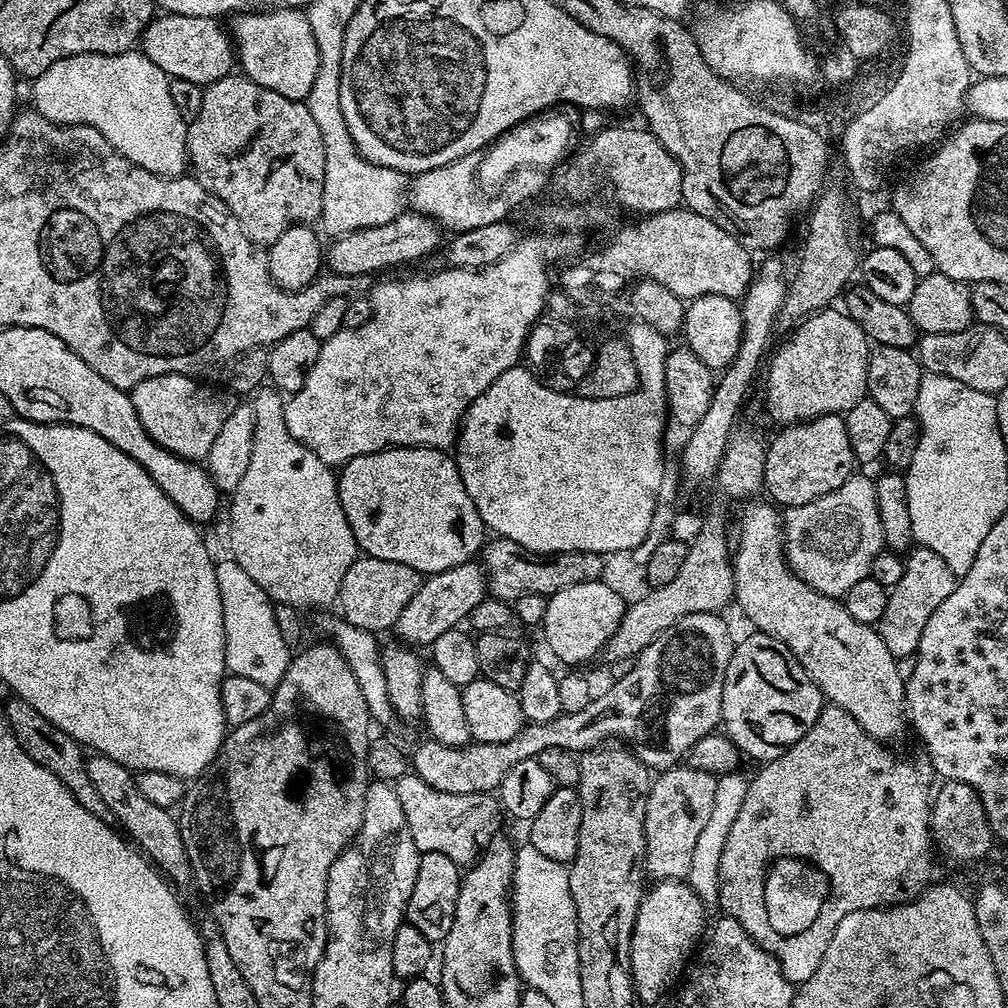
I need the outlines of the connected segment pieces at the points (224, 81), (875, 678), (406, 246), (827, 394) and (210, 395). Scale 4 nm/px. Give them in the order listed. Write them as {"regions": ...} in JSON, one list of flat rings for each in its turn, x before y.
{"regions":[[[243,74,226,75,203,91,202,110,188,125,186,134,188,163,195,180,236,215,244,233,257,246,272,244,282,230,292,224,319,221,324,205,326,158,322,150,322,133,310,115,307,103,258,86,258,82]],[[748,502,744,508,744,513,740,516,740,541,735,541,734,555,732,558,732,569,734,570,734,582,736,583,736,590,734,593,734,600,740,603,742,611,748,615,748,620,753,625,753,629,770,634,774,638,778,638,785,644,790,651,794,654,794,658,798,658,798,662,802,662,802,666,806,670,806,674,810,674,810,678,820,688,820,691,824,693,825,697,831,703,838,705,842,710,846,710,851,716,856,719,858,726,862,726,862,730,866,730,866,734,870,734,875,740,881,742,889,742,888,740,896,740,903,734,904,728,909,727,910,721,908,713,906,711,906,705,904,703,904,685,906,683,905,673,900,673,897,657,890,654,890,650,886,650,886,642,882,642,879,631,873,625,863,624,858,622,858,618,850,618,850,610,846,610,843,603,835,596,827,596,822,594,818,590,811,588,803,578,797,576,793,572,792,567,788,565,788,557,784,550,784,534,782,531,782,516,779,511,771,503,768,504,756,504,760,502]],[[405,210,395,220,382,226,363,228,337,236,326,248,326,268,337,276,366,276,383,268,396,268,399,264,412,264,422,256,428,256,440,244,442,229,436,221,420,212]],[[829,306,822,312,815,312,814,315,808,316,802,321,798,327,792,329,790,335,787,337,788,340,776,353,771,353,770,359,767,361,766,370,768,366,768,412,777,420,777,425,787,426,795,424,802,420,813,420,815,416,835,416,837,414,846,414,849,410,854,407,857,402,865,399,868,394,868,383,866,382,866,370,868,369,868,354,870,351,870,341,868,335,860,329,860,324,857,320,852,320,848,317,847,312,843,310,837,310,835,307]],[[173,372,138,382,131,388,130,395,134,410,152,441,183,460,193,462,207,457,210,446,214,446,214,438,218,438,234,407,233,401,228,401,229,397,223,391]]]}

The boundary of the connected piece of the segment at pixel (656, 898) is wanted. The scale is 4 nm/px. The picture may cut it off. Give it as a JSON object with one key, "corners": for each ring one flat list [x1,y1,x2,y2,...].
{"corners":[[662,880,645,891,632,935,632,985,641,1005,659,1005,677,987,705,935,704,911,704,901,684,880]]}

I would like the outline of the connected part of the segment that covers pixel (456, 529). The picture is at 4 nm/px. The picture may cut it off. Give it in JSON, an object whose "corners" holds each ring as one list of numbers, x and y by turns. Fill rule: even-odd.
{"corners":[[383,448,374,454,362,454,344,463,336,477,336,485,357,549,365,556,382,558,386,562,402,562,402,566,410,566,421,574,431,574,475,561,481,555,486,543,486,529,478,514,478,506,474,506,474,498,466,494,455,459,447,451,438,448]]}

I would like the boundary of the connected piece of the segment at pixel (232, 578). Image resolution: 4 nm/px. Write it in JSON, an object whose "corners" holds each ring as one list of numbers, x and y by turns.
{"corners":[[231,558,216,560,216,577,218,578,218,594,222,594,222,618,226,630,227,671,233,676,254,678,254,682,262,682,266,689,276,687,282,674,286,674,290,659,290,645,278,631,278,622,274,622,274,604,269,600,262,586,238,566]]}

